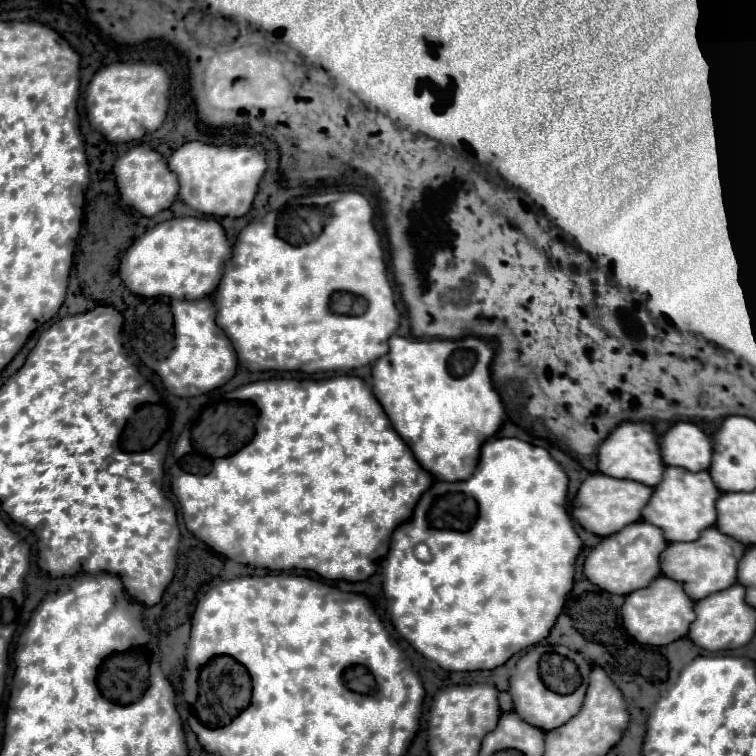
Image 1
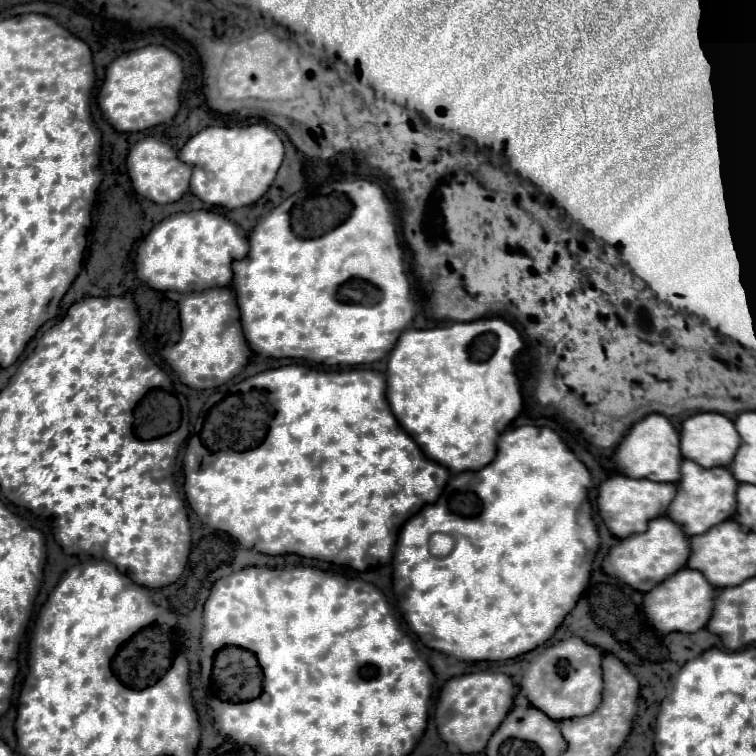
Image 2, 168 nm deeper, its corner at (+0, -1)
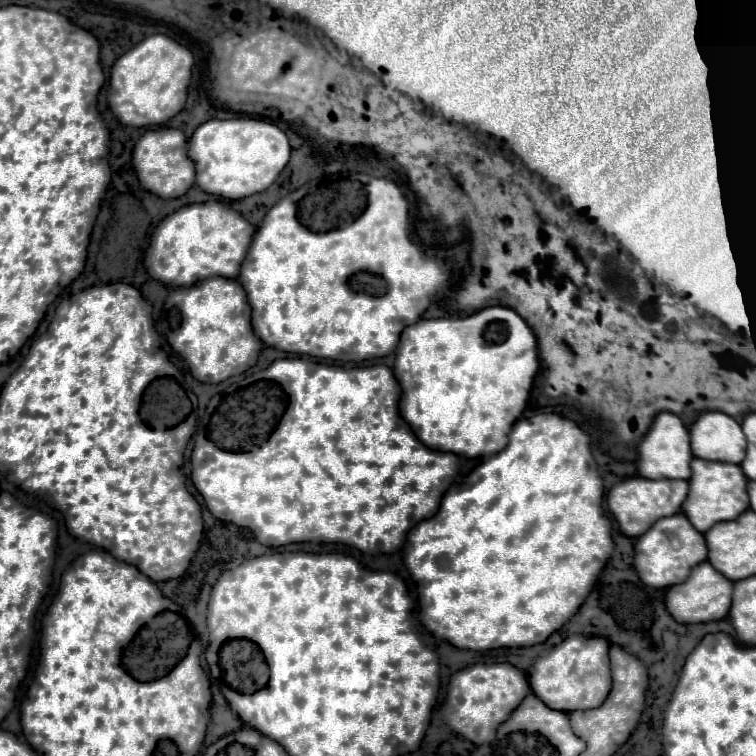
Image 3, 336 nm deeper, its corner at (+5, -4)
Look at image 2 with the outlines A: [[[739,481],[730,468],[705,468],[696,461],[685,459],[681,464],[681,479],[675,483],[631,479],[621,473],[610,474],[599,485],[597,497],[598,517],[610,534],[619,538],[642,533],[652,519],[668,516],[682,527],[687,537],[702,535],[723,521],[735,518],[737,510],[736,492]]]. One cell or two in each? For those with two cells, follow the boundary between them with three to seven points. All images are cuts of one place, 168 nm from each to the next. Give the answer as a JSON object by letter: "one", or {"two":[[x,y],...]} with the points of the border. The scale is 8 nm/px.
{"A":{"two":[[677,484],[675,494],[666,509],[667,515]]}}

